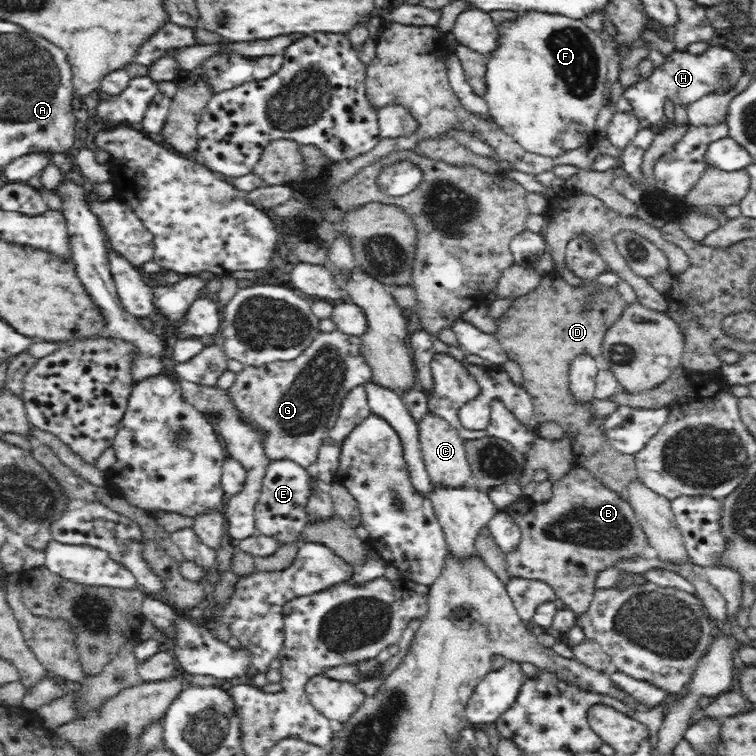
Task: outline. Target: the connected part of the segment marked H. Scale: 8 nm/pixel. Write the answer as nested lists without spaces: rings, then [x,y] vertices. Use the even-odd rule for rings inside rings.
[[[722,46],[709,47],[707,51],[699,55],[684,52],[671,52],[664,56],[664,62],[660,66],[655,66],[652,74],[636,84],[628,86],[623,91],[623,98],[630,102],[632,109],[638,119],[648,120],[654,126],[660,126],[666,123],[668,119],[664,118],[664,102],[670,100],[672,106],[691,105],[696,100],[707,97],[714,93],[727,93],[738,84],[740,76],[744,76],[744,64],[741,53],[737,50]],[[720,68],[727,70],[727,77],[720,79],[718,72]]]

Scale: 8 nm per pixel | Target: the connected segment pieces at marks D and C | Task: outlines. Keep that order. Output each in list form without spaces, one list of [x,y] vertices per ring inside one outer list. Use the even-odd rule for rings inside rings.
[[[543,276],[534,290],[512,299],[509,309],[496,318],[493,334],[508,360],[520,366],[522,387],[532,399],[537,419],[542,423],[558,422],[566,433],[575,435],[574,461],[591,467],[616,491],[622,491],[632,478],[637,477],[636,457],[610,447],[600,431],[602,420],[592,420],[588,407],[575,407],[568,390],[568,376],[572,361],[580,355],[599,361],[607,331],[620,318],[626,304],[613,287],[602,287],[593,281],[588,287],[574,287],[561,277]],[[585,302],[592,302],[591,306],[583,308]]]
[[[426,410],[417,422],[419,430],[420,457],[426,465],[431,482],[446,486],[464,486],[472,479],[471,463],[467,459],[466,441],[446,418]]]

